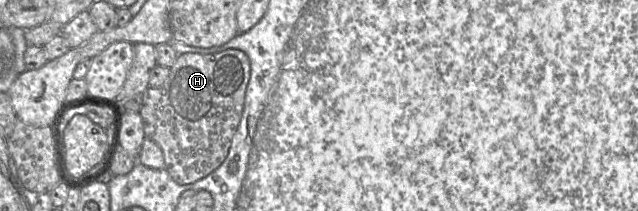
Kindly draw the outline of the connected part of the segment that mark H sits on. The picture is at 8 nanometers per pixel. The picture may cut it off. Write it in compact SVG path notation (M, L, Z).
M227 49L212 54L178 54L170 68L167 81L158 88L148 88L143 93L140 115L145 137L162 149L165 169L178 184L191 184L208 176L225 161L235 132L241 121L245 93L251 75L247 54L239 49Z

